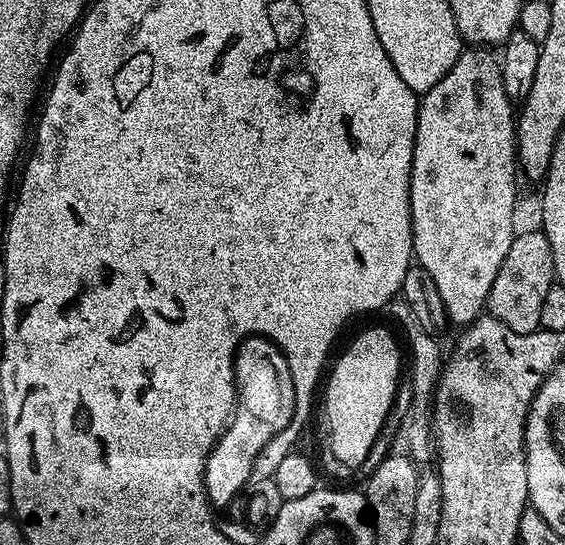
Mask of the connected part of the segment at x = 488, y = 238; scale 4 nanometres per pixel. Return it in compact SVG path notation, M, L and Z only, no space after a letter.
M466 49L462 56L451 65L450 68L445 68L444 73L439 74L436 85L432 85L432 89L428 89L421 96L418 105L418 124L416 125L416 137L414 138L414 156L412 157L412 169L410 170L410 224L414 230L414 253L413 258L416 260L417 266L423 267L428 273L428 277L432 277L432 281L436 285L436 289L440 292L440 299L444 301L444 309L446 310L447 320L451 324L454 323L458 329L465 328L467 325L474 322L479 315L486 311L486 298L492 289L492 281L496 281L496 273L500 269L500 265L504 265L504 257L508 257L508 249L512 245L516 234L516 226L514 227L514 171L516 175L516 107L508 97L508 93L504 93L504 81L502 80L502 65L499 56L490 49Z

